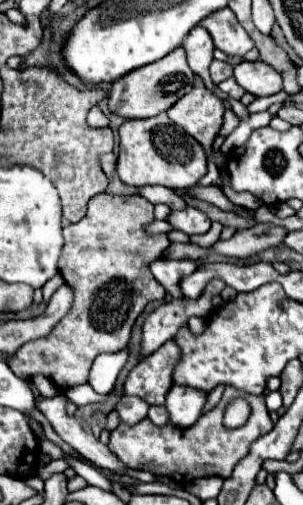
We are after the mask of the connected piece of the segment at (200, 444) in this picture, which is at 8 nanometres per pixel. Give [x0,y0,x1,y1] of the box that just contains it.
[111,386,273,484]

